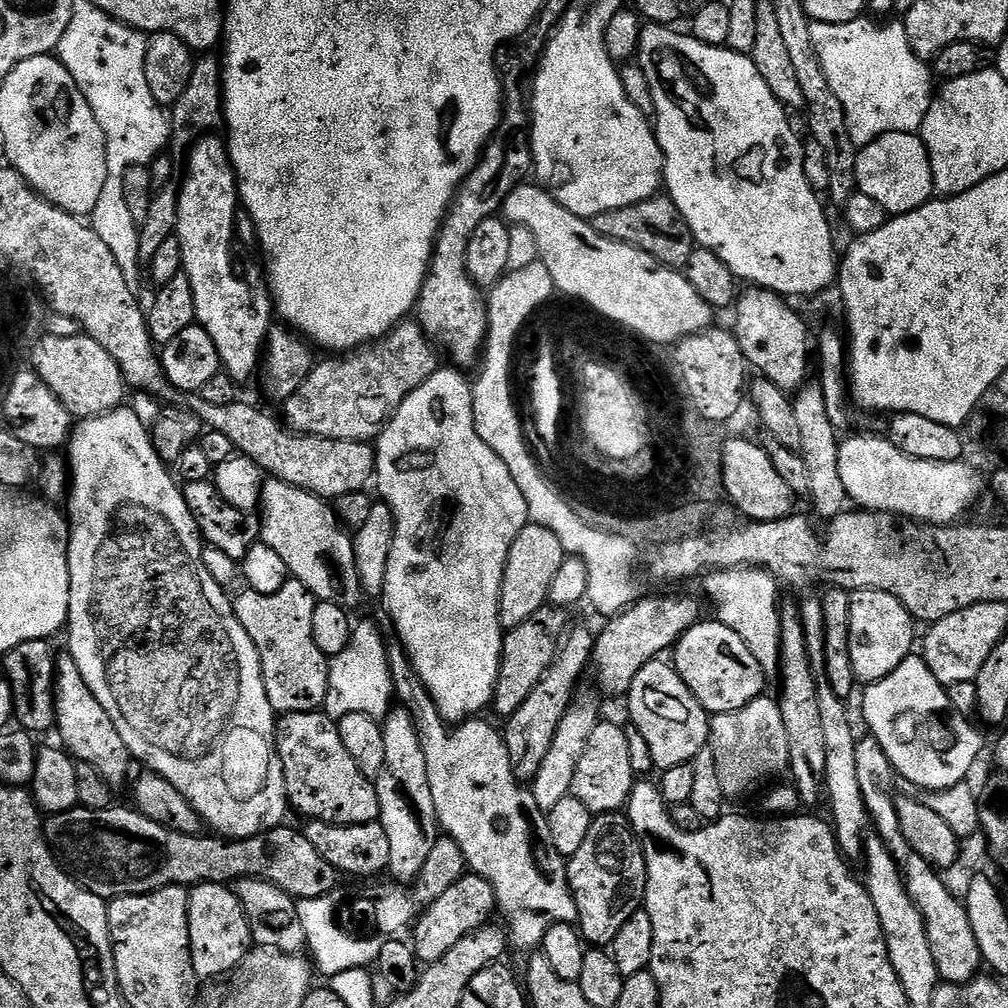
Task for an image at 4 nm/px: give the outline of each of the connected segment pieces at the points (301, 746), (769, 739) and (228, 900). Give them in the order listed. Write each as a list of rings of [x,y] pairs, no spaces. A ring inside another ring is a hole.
[[[285,712],[276,725],[276,749],[282,762],[286,794],[291,811],[301,812],[305,821],[321,820],[327,824],[371,824],[379,821],[380,803],[375,783],[354,763],[346,746],[337,721],[327,712]]]
[[[771,695],[754,698],[742,710],[717,712],[710,720],[710,747],[714,766],[718,770],[718,783],[729,801],[740,800],[759,784],[789,771],[786,726],[782,723],[780,705]]]
[[[198,884],[188,893],[190,954],[197,977],[215,982],[233,972],[244,960],[252,944],[248,917],[238,902],[235,891],[223,884]]]

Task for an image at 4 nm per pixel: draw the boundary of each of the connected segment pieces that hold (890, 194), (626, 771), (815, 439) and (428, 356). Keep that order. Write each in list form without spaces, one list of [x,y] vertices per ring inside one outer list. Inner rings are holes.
[[[891,132],[882,135],[856,154],[856,186],[862,194],[870,194],[889,214],[913,212],[933,199],[933,172],[929,154],[917,133]]]
[[[601,722],[596,724],[590,742],[586,742],[586,750],[582,750],[582,759],[578,762],[578,770],[574,770],[574,782],[571,795],[582,802],[593,812],[620,812],[627,805],[632,788],[638,782],[638,774],[634,766],[630,766],[630,742],[628,733],[616,724]]]
[[[809,382],[795,393],[792,405],[794,415],[802,433],[801,451],[805,464],[810,470],[811,481],[809,490],[811,492],[810,502],[816,507],[816,512],[824,522],[840,516],[849,507],[850,501],[846,490],[842,486],[842,474],[838,474],[838,458],[840,454],[841,437],[838,429],[831,422],[827,414],[826,398],[823,397],[823,386],[819,382]]]
[[[401,322],[384,337],[359,350],[353,350],[339,358],[321,359],[311,370],[310,378],[302,382],[298,394],[283,401],[283,419],[291,431],[305,436],[319,436],[321,440],[362,440],[372,442],[383,432],[393,414],[402,402],[426,378],[430,378],[441,367],[442,361],[436,357],[438,348],[418,322]]]

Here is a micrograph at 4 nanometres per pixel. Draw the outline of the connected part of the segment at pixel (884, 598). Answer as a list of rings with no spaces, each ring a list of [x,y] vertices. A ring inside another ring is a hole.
[[[862,590],[861,592],[851,593],[850,602],[850,662],[854,666],[854,674],[861,685],[867,686],[886,678],[907,656],[913,655],[912,639],[916,632],[912,615],[890,594],[882,594],[882,590]]]

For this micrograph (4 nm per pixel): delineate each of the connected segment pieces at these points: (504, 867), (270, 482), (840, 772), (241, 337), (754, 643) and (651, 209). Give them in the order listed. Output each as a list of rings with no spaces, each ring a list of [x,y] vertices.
[[[396,642],[389,647],[388,661],[392,666],[395,695],[414,718],[422,742],[422,754],[426,754],[426,778],[430,778],[430,794],[434,797],[436,820],[441,829],[460,847],[465,865],[475,875],[490,882],[496,892],[499,911],[508,915],[511,947],[524,948],[528,940],[539,945],[547,928],[555,924],[575,925],[576,903],[568,885],[565,857],[554,850],[554,838],[550,838],[546,813],[538,806],[531,790],[517,780],[510,766],[510,754],[501,729],[487,724],[484,718],[465,720],[455,726],[449,724],[442,718],[434,698],[430,698],[430,690],[426,690],[422,678],[408,661],[408,653],[403,644]]]
[[[268,478],[263,481],[258,515],[262,543],[282,558],[288,567],[289,577],[302,582],[302,586],[306,586],[306,590],[310,590],[317,601],[331,602],[345,610],[353,610],[352,608],[358,607],[360,603],[365,603],[364,588],[360,585],[358,566],[354,558],[353,537],[342,527],[329,501],[281,480]]]
[[[827,682],[820,684],[818,690],[818,710],[822,710],[822,731],[826,737],[826,804],[832,811],[830,823],[836,833],[836,841],[845,860],[856,862],[866,852],[866,841],[870,836],[870,817],[868,807],[862,798],[862,786],[858,786],[858,758],[856,742],[858,733],[852,729],[852,720],[848,717],[849,705],[839,700],[830,690]]]
[[[209,134],[200,137],[190,149],[192,157],[188,160],[188,177],[179,185],[178,222],[176,235],[182,246],[183,275],[190,278],[194,289],[194,310],[196,323],[210,334],[214,346],[220,355],[223,371],[238,382],[245,382],[252,375],[257,375],[262,364],[264,341],[268,330],[274,323],[274,301],[266,287],[265,281],[248,272],[236,272],[232,261],[232,243],[236,240],[236,208],[241,207],[240,189],[236,171],[232,168],[232,159],[228,156],[228,145],[219,135]]]
[[[730,568],[713,570],[703,577],[704,588],[716,607],[715,619],[722,621],[758,658],[765,677],[772,678],[780,671],[780,613],[776,588],[778,582],[763,568]]]
[[[657,194],[642,202],[634,202],[630,206],[622,206],[618,210],[606,210],[602,214],[591,217],[591,226],[606,238],[614,242],[622,242],[626,246],[634,246],[646,254],[650,254],[665,268],[682,270],[690,262],[690,254],[698,247],[692,239],[692,231],[682,218],[682,210],[674,206],[671,196]]]

